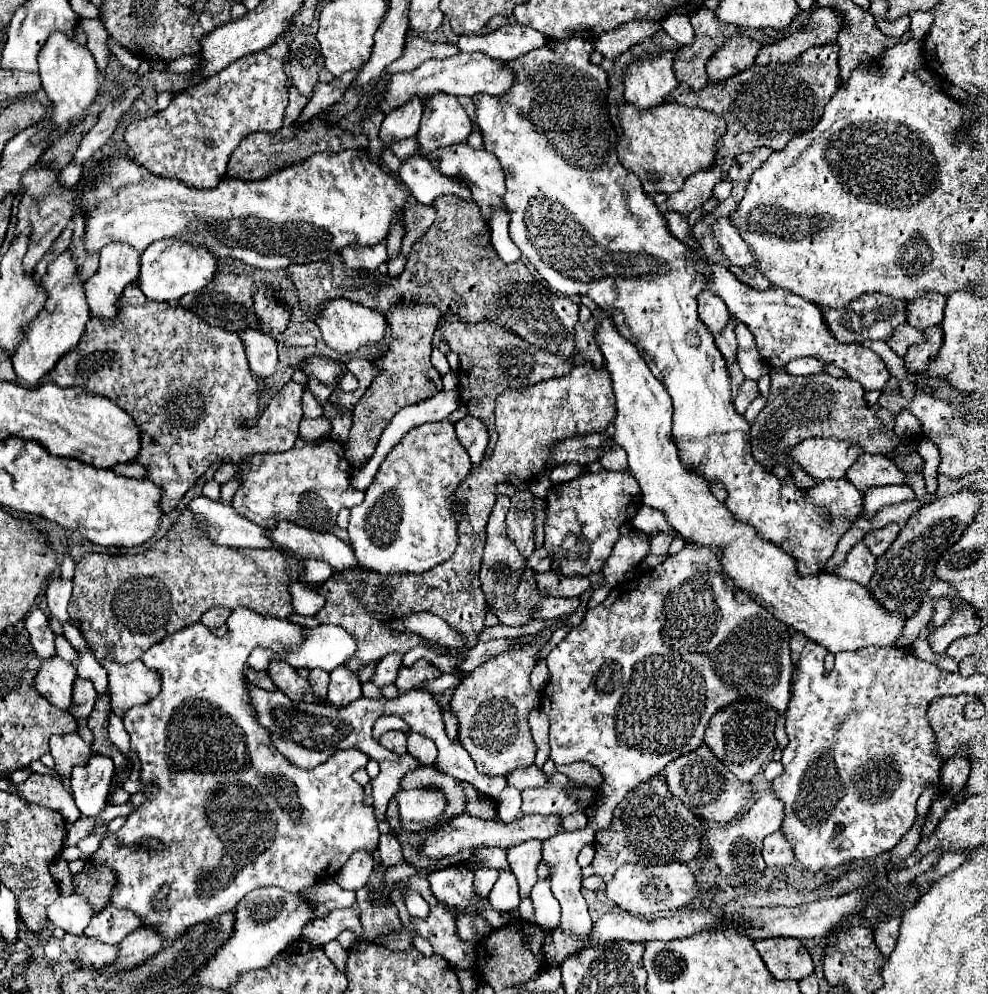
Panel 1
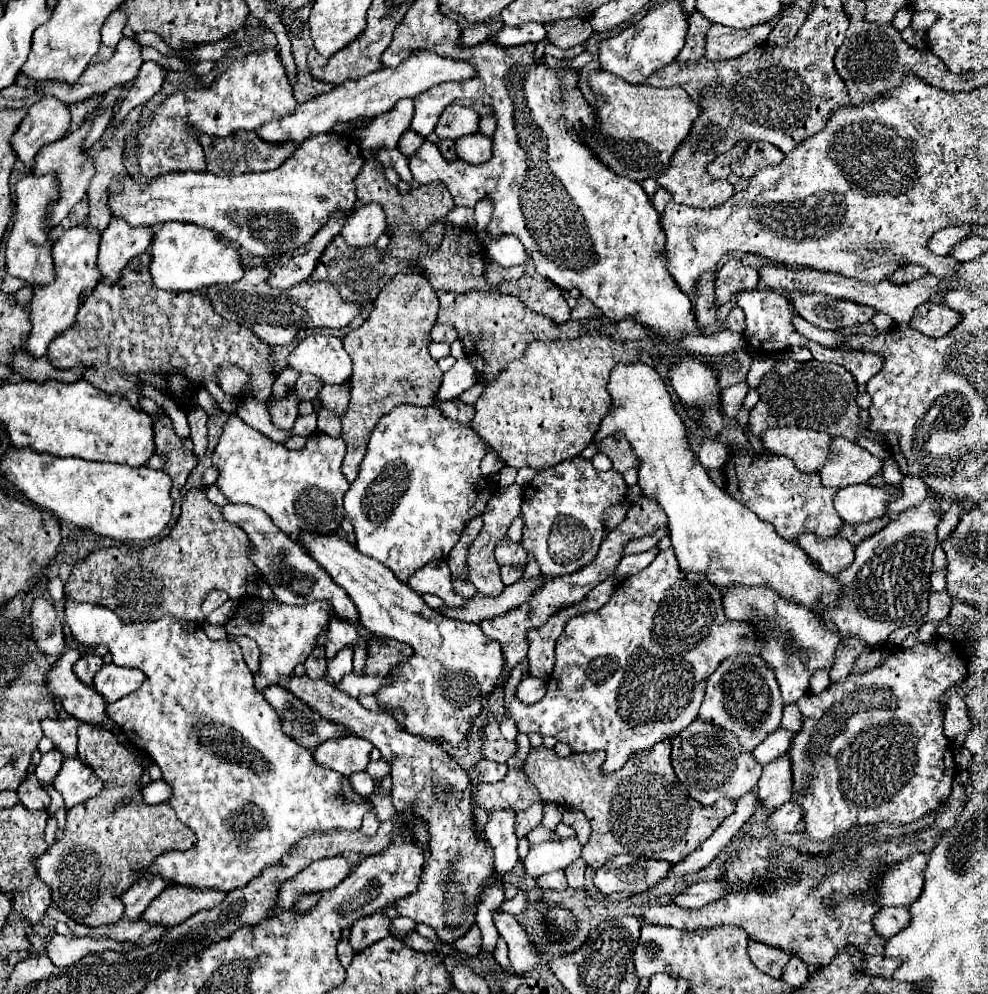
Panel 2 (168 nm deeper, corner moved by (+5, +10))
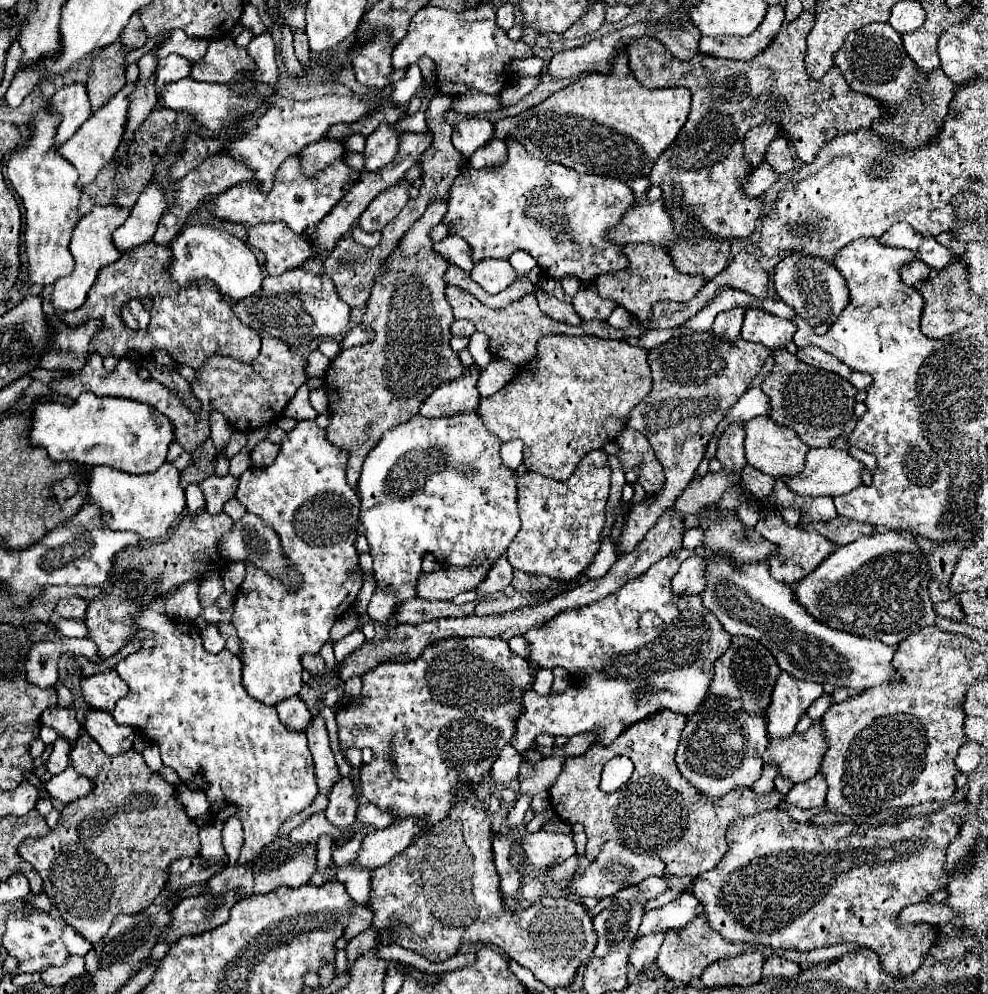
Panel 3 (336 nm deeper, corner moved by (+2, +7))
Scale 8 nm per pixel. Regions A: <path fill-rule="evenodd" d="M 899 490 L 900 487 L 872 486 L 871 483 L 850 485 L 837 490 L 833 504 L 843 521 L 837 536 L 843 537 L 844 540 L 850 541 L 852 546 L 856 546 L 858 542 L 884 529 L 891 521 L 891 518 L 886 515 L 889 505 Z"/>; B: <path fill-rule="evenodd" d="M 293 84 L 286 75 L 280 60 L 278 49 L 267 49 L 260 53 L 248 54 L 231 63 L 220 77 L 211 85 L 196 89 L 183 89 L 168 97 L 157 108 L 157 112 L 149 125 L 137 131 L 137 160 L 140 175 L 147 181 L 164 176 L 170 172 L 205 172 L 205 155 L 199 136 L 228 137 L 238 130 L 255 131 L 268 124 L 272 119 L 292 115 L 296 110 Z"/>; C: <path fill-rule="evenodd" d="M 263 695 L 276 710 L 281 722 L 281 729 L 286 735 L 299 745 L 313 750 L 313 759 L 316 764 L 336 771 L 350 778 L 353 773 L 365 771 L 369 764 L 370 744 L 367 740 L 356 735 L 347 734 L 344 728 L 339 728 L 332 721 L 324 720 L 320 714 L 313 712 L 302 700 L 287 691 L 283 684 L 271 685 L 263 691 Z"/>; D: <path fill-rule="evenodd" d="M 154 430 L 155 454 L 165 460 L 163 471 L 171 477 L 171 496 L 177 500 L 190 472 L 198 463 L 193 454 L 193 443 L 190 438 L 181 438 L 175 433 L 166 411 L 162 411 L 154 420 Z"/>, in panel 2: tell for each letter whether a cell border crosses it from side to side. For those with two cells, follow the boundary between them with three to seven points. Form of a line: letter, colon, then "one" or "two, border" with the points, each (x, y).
A: two, border (886, 515), (863, 522), (843, 522)
B: one
C: two, border (346, 734), (327, 738), (313, 750)
D: one

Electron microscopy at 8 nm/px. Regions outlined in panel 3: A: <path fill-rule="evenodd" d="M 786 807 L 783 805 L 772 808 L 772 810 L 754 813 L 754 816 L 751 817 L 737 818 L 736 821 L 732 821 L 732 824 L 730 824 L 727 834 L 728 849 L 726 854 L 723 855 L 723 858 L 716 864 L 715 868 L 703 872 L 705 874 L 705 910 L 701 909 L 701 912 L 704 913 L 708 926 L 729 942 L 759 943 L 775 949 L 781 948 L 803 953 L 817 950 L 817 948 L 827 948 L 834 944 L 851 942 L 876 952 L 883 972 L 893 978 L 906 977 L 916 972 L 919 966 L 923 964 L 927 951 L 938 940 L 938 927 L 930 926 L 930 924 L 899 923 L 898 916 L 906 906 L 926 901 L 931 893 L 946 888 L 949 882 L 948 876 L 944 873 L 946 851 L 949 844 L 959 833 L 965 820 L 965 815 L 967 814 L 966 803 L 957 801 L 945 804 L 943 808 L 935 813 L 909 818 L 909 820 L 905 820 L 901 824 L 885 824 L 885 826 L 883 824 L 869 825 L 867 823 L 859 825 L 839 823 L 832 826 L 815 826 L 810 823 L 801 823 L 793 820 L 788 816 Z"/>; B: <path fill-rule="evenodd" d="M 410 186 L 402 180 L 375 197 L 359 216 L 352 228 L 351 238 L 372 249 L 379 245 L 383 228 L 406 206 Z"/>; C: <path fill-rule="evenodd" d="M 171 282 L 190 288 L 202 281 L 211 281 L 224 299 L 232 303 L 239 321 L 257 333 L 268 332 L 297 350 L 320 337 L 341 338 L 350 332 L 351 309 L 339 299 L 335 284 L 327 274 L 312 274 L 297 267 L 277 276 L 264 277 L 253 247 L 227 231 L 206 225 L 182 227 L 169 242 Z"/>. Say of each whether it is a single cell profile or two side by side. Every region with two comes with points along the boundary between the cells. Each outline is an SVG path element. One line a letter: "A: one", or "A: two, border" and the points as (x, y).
A: one
B: two, border (356, 225), (364, 231), (380, 232)
C: two, border (264, 277), (261, 280), (261, 287), (253, 294), (242, 297), (232, 303)

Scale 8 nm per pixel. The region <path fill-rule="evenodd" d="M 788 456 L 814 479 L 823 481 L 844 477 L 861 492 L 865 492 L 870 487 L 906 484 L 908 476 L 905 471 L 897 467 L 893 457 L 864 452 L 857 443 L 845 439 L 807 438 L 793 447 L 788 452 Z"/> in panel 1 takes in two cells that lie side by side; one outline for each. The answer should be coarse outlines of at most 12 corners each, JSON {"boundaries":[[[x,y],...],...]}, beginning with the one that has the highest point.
{"boundaries":[[[807,438],[788,452],[810,477],[845,478],[863,448]],[[863,452],[845,474],[861,492],[906,484],[893,457]]]}

